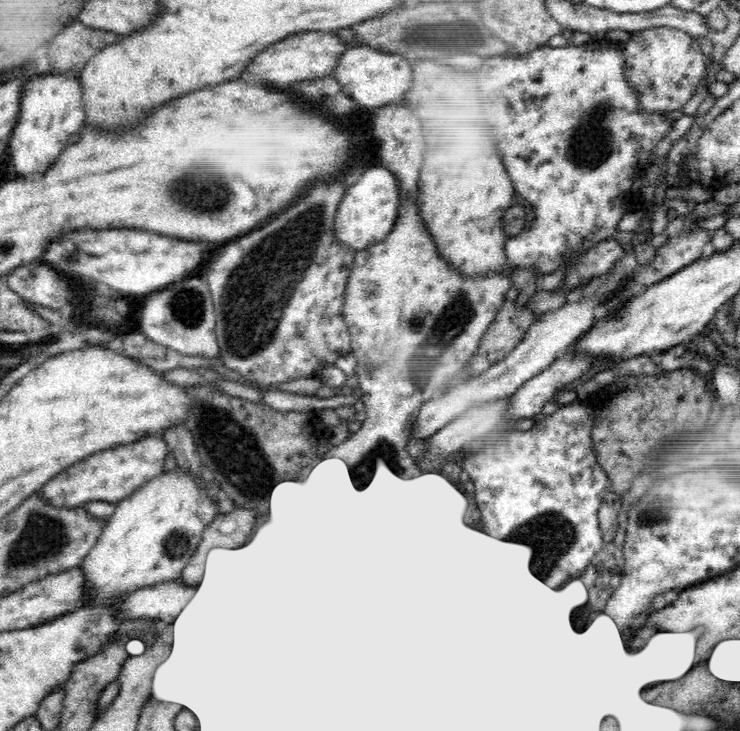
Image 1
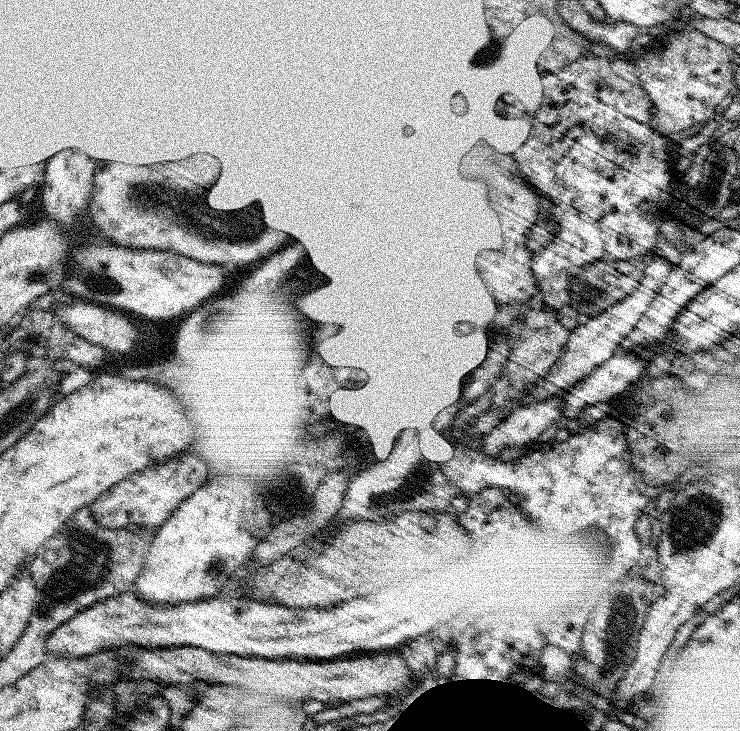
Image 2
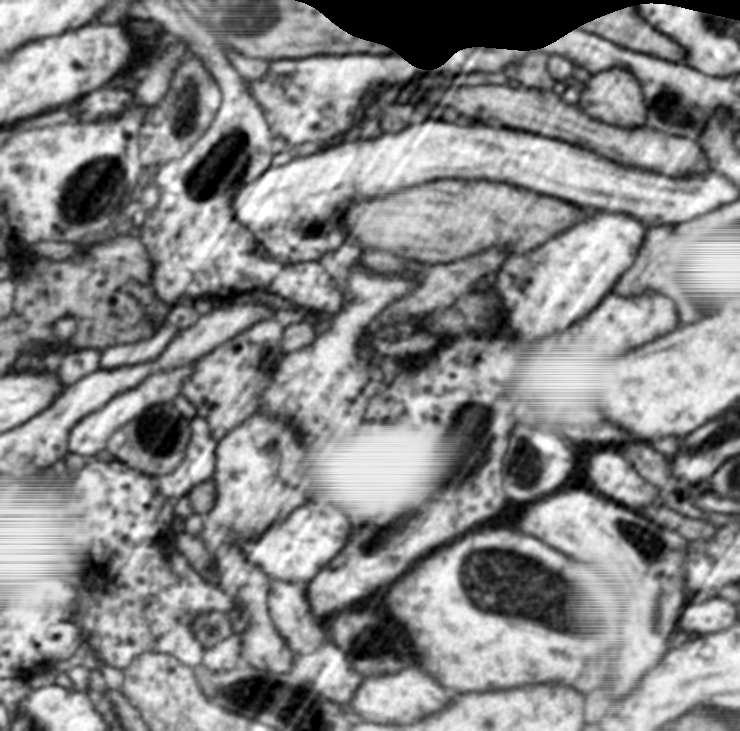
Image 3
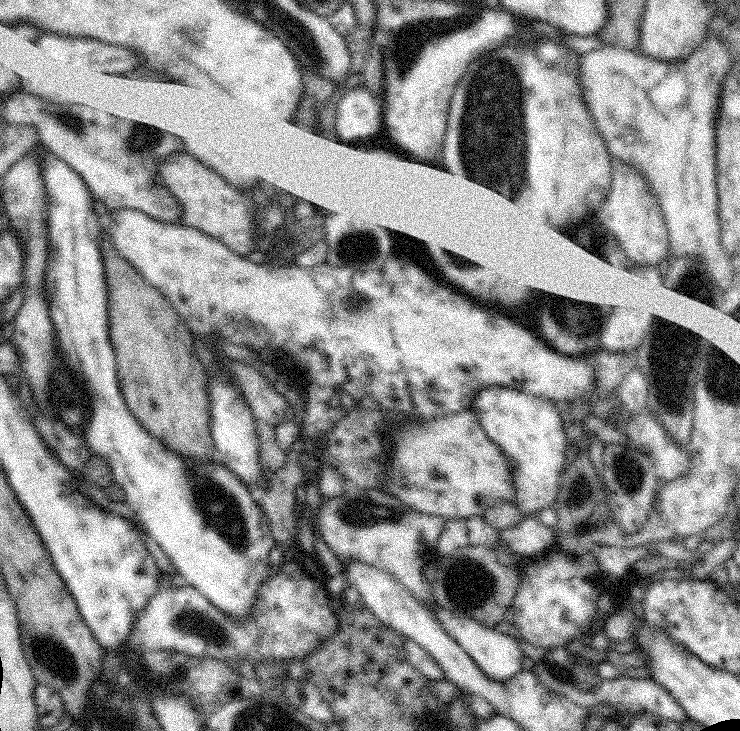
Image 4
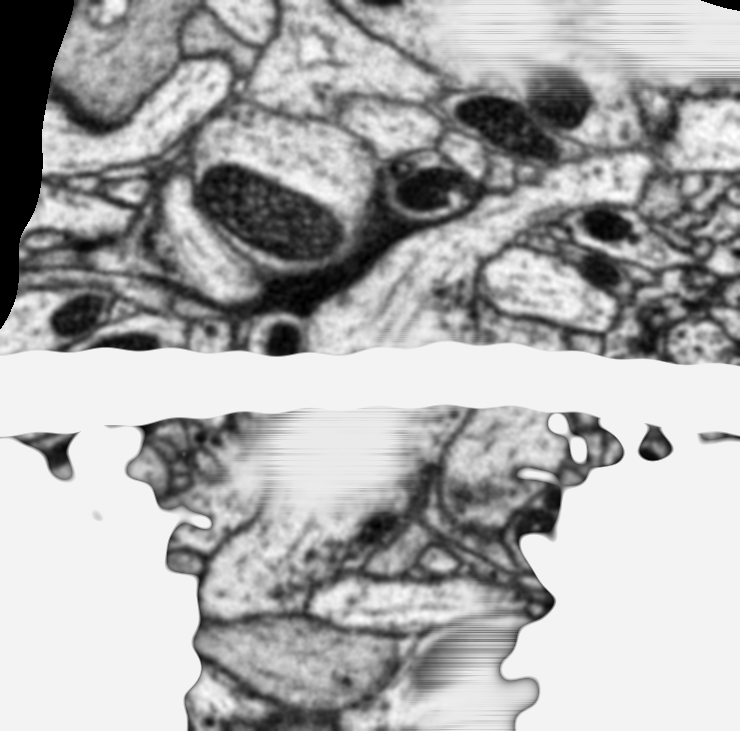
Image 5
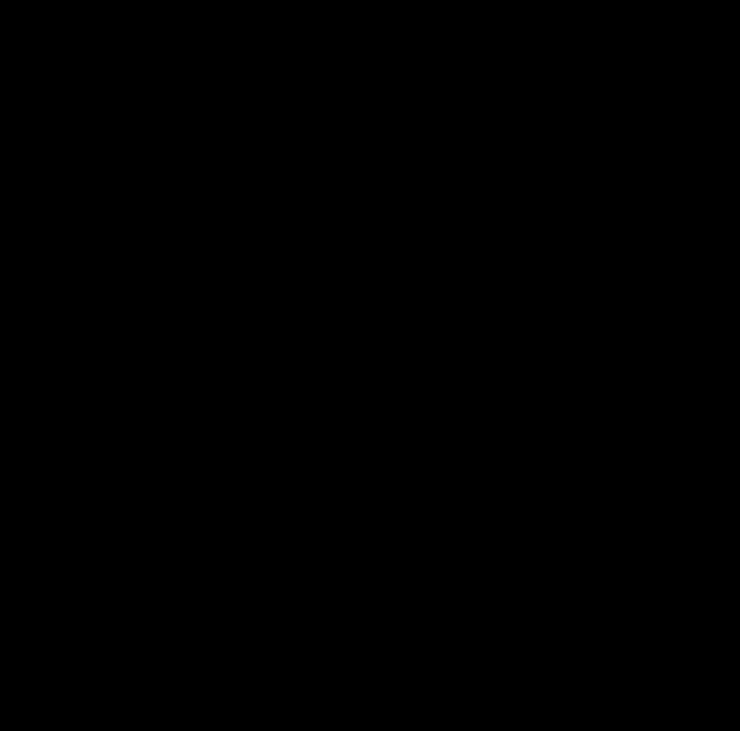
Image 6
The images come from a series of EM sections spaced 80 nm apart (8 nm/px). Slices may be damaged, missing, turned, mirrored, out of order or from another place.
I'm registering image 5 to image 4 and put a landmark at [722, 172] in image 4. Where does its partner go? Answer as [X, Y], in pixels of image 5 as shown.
[401, 44]

